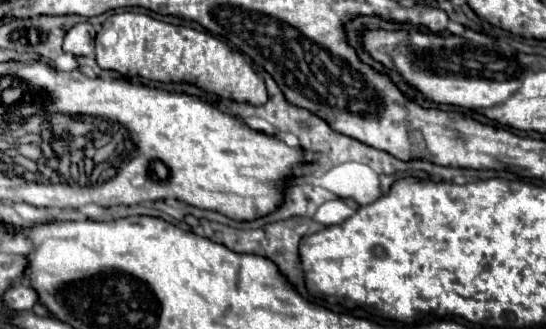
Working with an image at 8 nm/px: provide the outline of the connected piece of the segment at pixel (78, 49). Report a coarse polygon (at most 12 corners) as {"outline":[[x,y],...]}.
{"outline":[[73,26],[63,50],[73,56],[93,54],[95,28]]}

